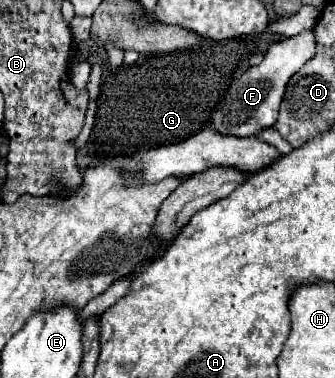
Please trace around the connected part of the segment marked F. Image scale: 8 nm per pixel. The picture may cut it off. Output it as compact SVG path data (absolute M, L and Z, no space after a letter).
M313 29L299 33L297 37L289 37L281 43L273 43L265 55L265 59L249 67L239 79L235 79L225 95L225 99L217 105L211 115L211 129L221 135L235 135L235 137L251 137L259 131L273 127L277 121L279 103L285 93L285 85L299 71L311 57L315 55L315 35Z

